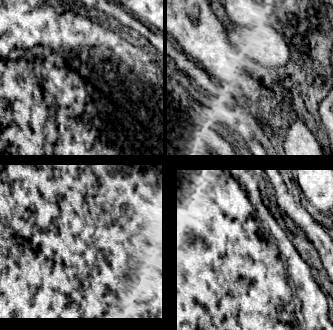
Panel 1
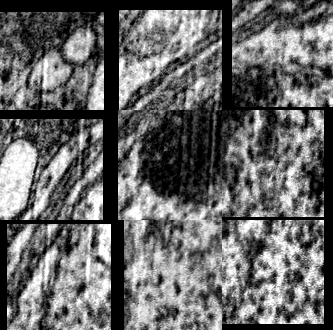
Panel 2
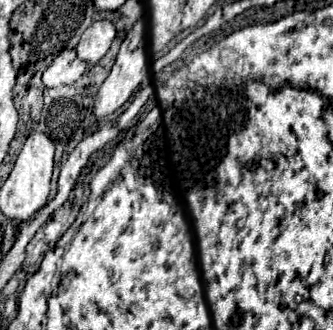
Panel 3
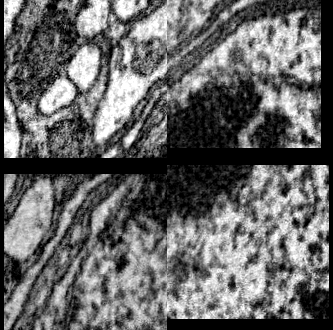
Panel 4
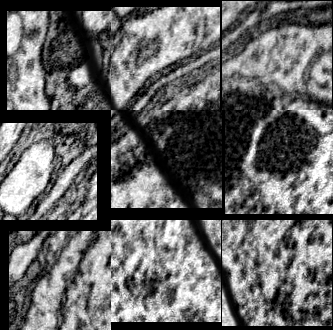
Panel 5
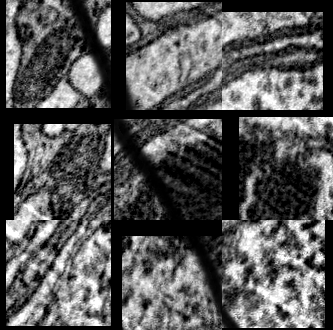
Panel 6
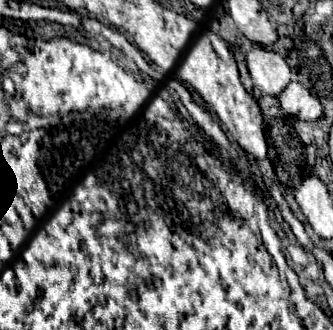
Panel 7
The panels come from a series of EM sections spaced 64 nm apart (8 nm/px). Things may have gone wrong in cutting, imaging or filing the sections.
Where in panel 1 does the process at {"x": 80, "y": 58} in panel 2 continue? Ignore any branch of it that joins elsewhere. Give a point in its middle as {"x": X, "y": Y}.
{"x": 238, "y": 6}

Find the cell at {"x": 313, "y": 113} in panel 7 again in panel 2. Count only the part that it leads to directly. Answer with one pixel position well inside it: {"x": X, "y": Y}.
{"x": 52, "y": 72}

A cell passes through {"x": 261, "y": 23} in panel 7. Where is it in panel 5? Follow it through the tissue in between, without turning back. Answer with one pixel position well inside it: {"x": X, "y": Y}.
{"x": 98, "y": 16}

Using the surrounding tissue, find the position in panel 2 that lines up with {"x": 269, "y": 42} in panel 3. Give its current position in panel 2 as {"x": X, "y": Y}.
{"x": 294, "y": 37}

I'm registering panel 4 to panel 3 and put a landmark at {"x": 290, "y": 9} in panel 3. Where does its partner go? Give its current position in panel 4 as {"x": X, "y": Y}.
{"x": 294, "y": 0}

